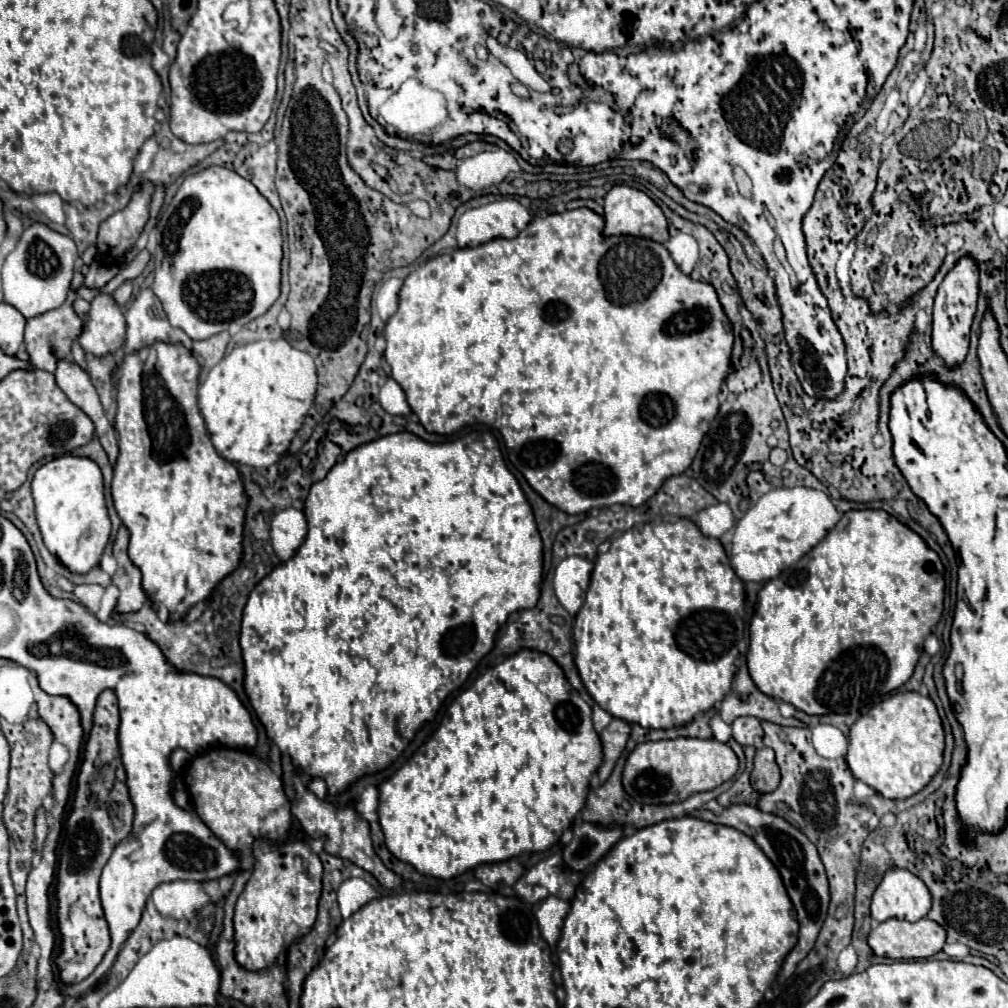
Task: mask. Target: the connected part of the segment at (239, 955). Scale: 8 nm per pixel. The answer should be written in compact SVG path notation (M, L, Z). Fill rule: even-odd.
M258 839L254 843L256 865L234 911L234 959L248 971L264 971L272 967L282 951L286 953L316 923L318 899L322 891L322 863L318 855L300 839L286 845L268 845Z

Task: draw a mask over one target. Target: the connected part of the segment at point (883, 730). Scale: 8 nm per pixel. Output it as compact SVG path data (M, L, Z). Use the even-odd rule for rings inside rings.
M896 693L882 703L874 705L866 715L862 715L848 733L848 755L846 763L852 771L852 775L870 785L876 793L880 793L886 799L908 799L916 795L922 787L930 783L930 779L936 775L936 771L942 765L942 753L944 753L944 729L940 715L936 711L936 705L930 697L922 697L920 693Z

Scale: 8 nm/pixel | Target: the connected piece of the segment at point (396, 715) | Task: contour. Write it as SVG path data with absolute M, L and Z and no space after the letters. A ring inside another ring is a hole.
M406 431L364 443L338 461L322 481L312 485L304 513L308 519L308 535L304 543L294 557L280 563L252 589L244 607L240 631L244 693L258 721L264 725L270 743L280 749L280 755L290 755L292 765L302 775L326 781L328 795L340 795L360 777L390 767L414 739L416 731L434 719L444 699L456 691L468 679L472 669L490 653L508 615L536 605L542 581L542 539L532 509L516 477L506 469L492 431L476 431L438 445L430 445Z

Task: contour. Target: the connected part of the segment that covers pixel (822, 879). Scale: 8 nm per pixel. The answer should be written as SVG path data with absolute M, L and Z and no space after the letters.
M728 805L724 807L722 813L712 813L708 809L696 809L692 811L694 817L700 817L704 821L712 821L712 823L722 823L728 827L734 827L742 833L746 833L748 837L752 837L756 841L756 845L766 853L766 857L774 863L774 867L778 869L784 887L790 895L790 901L796 909L796 917L800 923L800 931L798 931L798 943L796 947L788 953L782 973L779 973L778 980L781 985L794 973L796 965L812 951L816 937L820 933L820 927L826 919L826 911L828 911L828 901L830 901L830 893L828 893L828 881L826 881L826 871L824 865L820 861L818 849L814 847L814 843L808 841L808 837L804 837L804 833L800 833L800 829L796 829L794 825L788 825L788 821L784 821L782 817L776 817L774 813L764 813L758 807L752 805Z

